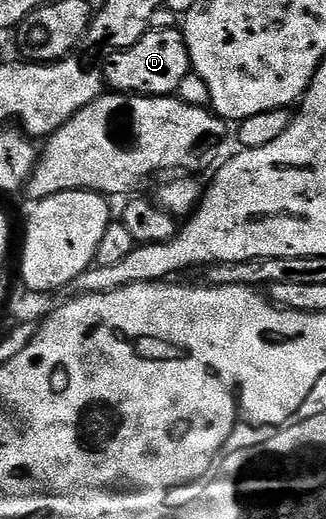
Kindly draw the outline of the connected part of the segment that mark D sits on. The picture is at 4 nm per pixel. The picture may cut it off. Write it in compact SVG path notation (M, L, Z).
M178 27L152 28L124 52L111 52L103 69L103 79L108 89L126 92L133 96L169 96L178 93L181 78L192 71L189 50Z

